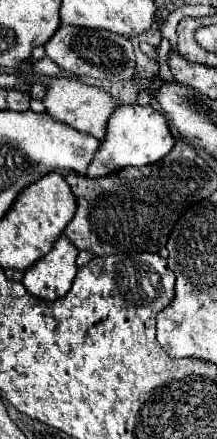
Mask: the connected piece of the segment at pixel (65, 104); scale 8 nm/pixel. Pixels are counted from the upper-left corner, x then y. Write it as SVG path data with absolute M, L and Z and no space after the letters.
M45 77L47 81L47 91L43 97L43 105L47 115L53 121L71 125L73 129L79 129L81 133L93 135L97 139L101 139L105 135L105 121L109 117L109 113L113 113L113 109L117 107L115 99L105 93L101 87L93 87L93 85L85 85L83 81L77 79L53 79L53 77Z

